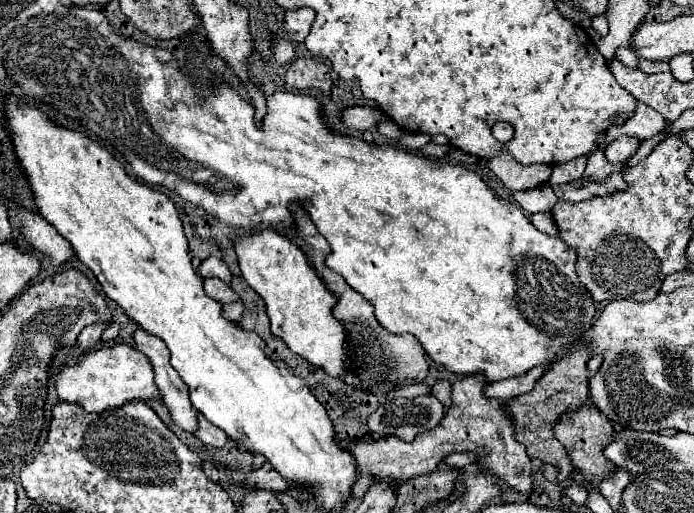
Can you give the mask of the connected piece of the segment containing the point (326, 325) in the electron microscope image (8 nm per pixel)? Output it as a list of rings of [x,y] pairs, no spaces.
[[[273,229],[257,231],[249,237],[237,237],[233,239],[233,247],[245,281],[265,301],[273,335],[281,337],[293,353],[321,367],[327,375],[345,379],[349,373],[345,367],[349,351],[345,345],[345,329],[331,313],[335,297],[309,267],[305,253],[293,241]]]

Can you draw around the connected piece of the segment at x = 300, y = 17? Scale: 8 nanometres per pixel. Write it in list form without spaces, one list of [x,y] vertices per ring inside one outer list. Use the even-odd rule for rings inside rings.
[[[293,9],[293,11],[287,11],[285,13],[285,25],[287,25],[289,39],[293,43],[303,43],[305,37],[309,35],[313,19],[315,19],[315,13],[311,9]]]

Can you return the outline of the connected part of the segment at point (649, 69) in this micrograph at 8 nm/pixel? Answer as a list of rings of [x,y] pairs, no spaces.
[[[637,59],[637,65],[643,73],[663,73],[669,71],[667,61],[651,61],[651,59]]]

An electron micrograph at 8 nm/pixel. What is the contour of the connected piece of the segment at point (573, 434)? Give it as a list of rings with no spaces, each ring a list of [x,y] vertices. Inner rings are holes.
[[[587,405],[581,407],[575,413],[565,413],[559,423],[555,425],[555,437],[561,439],[565,445],[575,469],[589,481],[589,483],[599,483],[603,479],[609,479],[611,473],[615,471],[615,465],[603,455],[603,449],[613,441],[613,425],[607,421],[607,417],[597,409],[589,409]]]

